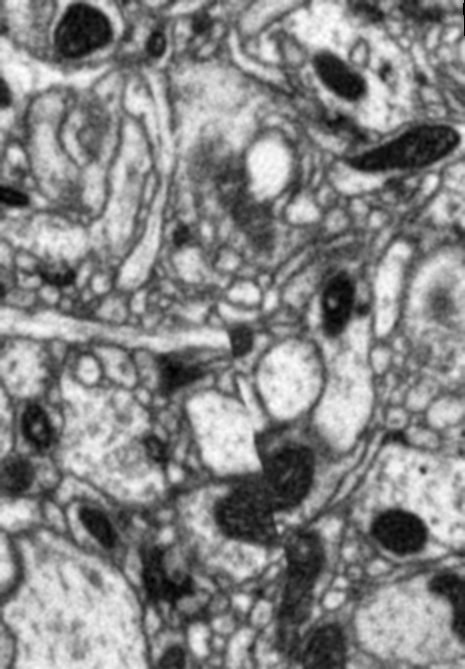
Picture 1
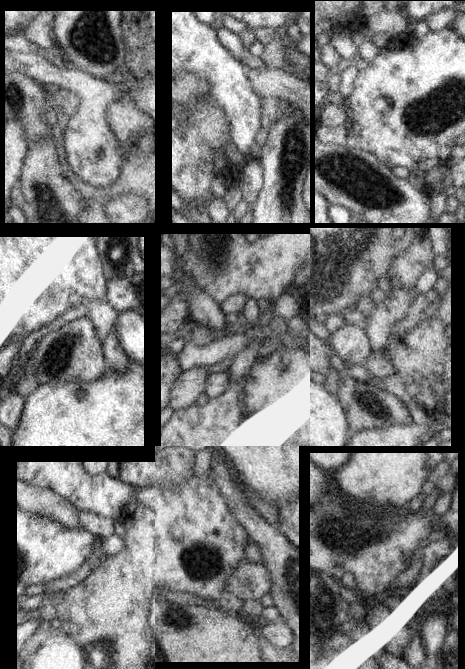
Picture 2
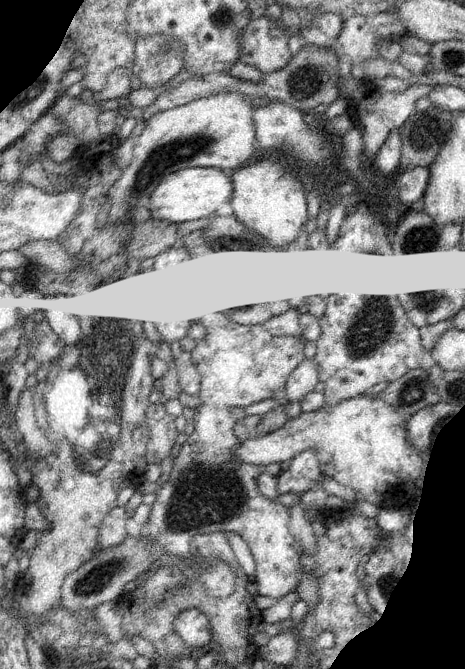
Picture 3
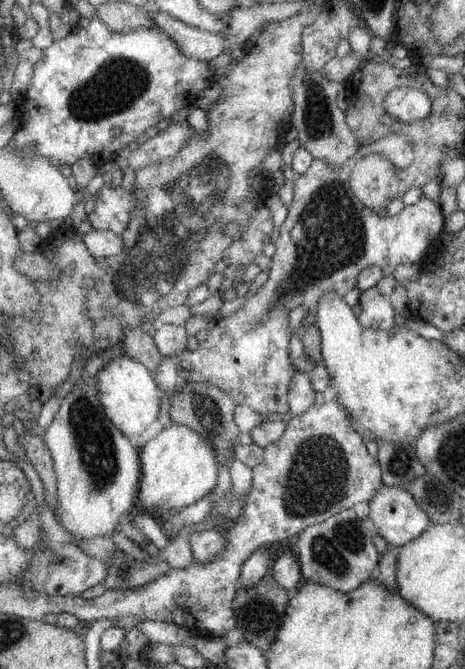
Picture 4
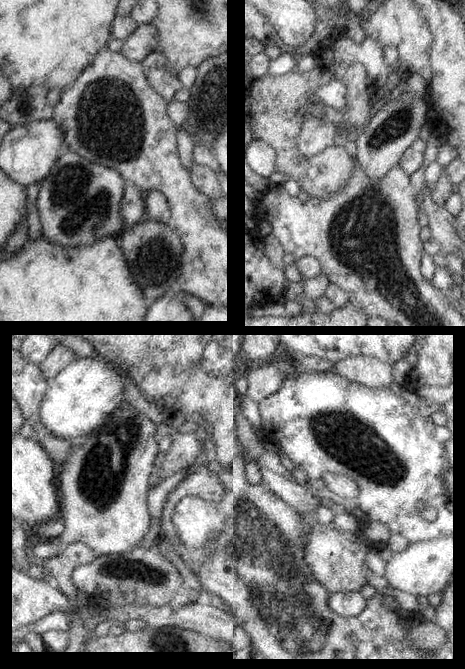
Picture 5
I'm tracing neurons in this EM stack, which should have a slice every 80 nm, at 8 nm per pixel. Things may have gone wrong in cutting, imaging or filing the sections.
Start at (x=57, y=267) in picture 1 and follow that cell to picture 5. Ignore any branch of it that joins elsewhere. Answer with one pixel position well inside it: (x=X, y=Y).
(x=369, y=235)

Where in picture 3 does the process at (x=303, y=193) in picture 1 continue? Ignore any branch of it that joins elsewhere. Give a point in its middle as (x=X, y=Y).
(x=63, y=320)

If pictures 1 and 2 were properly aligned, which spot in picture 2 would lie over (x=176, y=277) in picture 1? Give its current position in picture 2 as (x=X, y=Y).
(x=426, y=280)

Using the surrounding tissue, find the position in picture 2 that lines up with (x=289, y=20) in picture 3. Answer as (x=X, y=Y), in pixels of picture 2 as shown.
(x=246, y=611)

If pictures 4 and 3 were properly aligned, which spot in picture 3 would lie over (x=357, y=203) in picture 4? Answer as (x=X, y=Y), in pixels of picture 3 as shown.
(x=212, y=530)

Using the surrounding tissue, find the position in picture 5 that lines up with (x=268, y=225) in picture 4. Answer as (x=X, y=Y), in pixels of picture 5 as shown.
(x=429, y=224)

